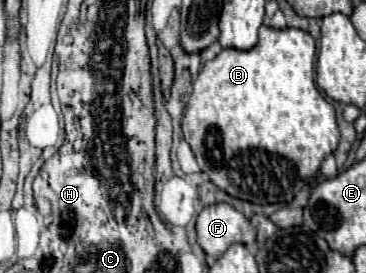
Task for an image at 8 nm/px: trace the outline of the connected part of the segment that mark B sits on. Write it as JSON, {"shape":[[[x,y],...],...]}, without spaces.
{"shape":[[[261,27],[259,29],[259,43],[249,51],[237,51],[237,49],[223,49],[215,59],[207,61],[203,69],[199,71],[197,79],[193,81],[193,93],[189,97],[189,103],[185,107],[183,115],[183,137],[189,143],[191,151],[195,153],[197,165],[203,173],[209,175],[209,179],[227,195],[257,203],[257,205],[271,205],[271,203],[289,203],[303,187],[305,179],[313,179],[319,173],[319,167],[327,155],[331,155],[339,145],[339,127],[335,121],[335,109],[333,105],[319,93],[315,85],[315,41],[309,33],[301,29],[271,29]]]}

